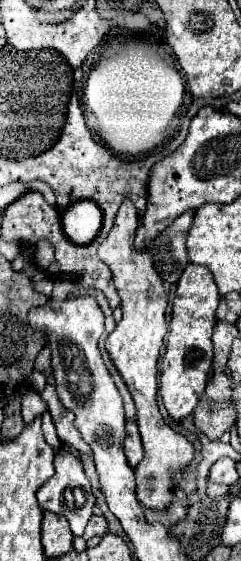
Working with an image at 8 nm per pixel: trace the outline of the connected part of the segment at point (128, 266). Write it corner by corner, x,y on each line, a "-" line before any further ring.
124,198
108,238
98,248
98,256
112,270
116,290
122,298
122,320
116,324
116,330
106,338
106,348
136,404
136,422
144,444
144,458
134,468
138,500
140,504
144,504
144,508
164,508
164,504
168,504
168,500
172,498
170,494
174,490
174,480
170,474
176,470
184,470
192,462
194,446
182,434
174,432
164,422
158,410
158,358
164,334
168,330
168,292
164,288
164,280
154,268
150,250
134,248
134,232
138,228
138,222
140,218
136,206
132,204
132,200

